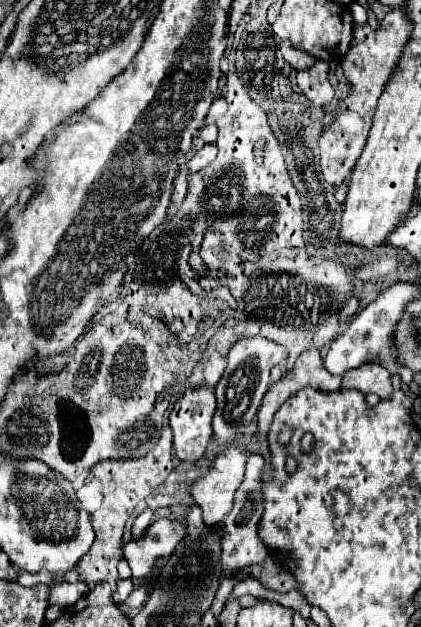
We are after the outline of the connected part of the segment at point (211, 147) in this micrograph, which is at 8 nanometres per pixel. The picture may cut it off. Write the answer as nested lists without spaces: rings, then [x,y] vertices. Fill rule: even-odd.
[[[207,143],[207,145],[203,145],[199,151],[197,151],[197,155],[189,161],[189,171],[201,171],[201,169],[205,169],[213,159],[217,157],[217,145],[215,143]]]

